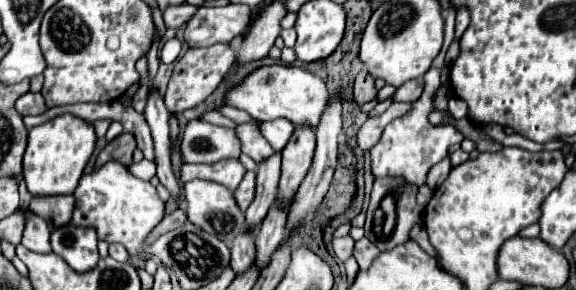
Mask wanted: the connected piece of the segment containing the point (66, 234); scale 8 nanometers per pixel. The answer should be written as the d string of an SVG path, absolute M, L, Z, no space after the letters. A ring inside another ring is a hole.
M68 222L64 226L52 228L50 240L52 240L52 250L78 272L92 270L100 260L96 246L98 238L94 228L84 228Z

